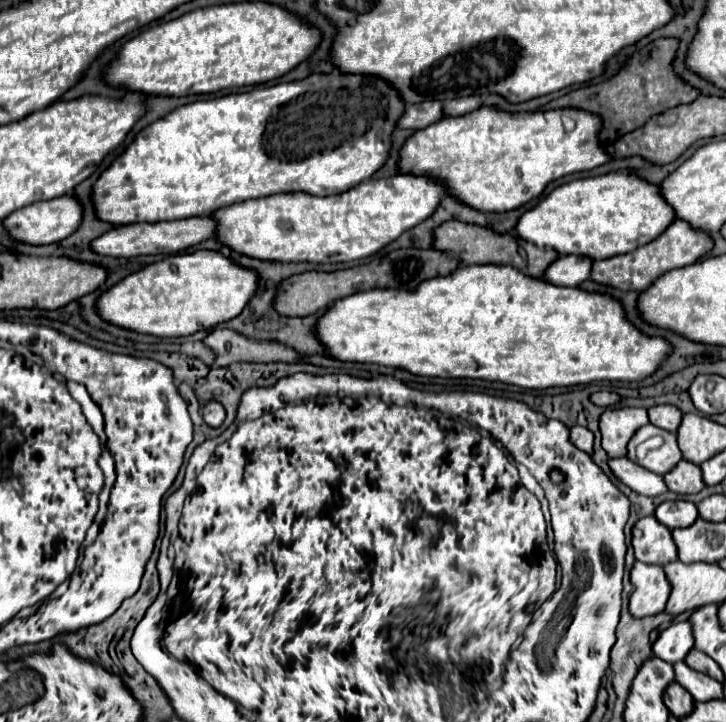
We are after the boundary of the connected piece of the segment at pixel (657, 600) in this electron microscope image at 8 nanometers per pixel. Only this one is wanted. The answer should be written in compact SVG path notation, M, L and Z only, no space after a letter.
M635 562L635 566L631 568L631 586L631 616L647 618L665 610L667 598L671 594L671 584L663 572L663 566Z

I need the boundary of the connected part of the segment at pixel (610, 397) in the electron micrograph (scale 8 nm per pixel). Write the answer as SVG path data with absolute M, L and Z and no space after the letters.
M595 392L595 394L591 394L591 402L597 406L611 406L611 404L619 402L619 396L613 392Z

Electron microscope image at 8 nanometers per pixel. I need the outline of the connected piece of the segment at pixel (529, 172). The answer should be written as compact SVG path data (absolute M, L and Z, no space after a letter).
M481 106L467 116L447 116L429 128L417 130L401 148L401 172L413 172L421 176L441 178L451 196L457 196L465 204L483 212L505 212L527 204L543 194L545 186L567 174L593 170L613 156L599 140L603 120L593 112L581 108L559 110L533 110L533 112L507 112L499 106Z

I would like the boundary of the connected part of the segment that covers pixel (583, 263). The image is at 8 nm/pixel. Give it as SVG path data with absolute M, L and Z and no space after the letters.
M559 256L545 272L545 280L557 286L579 286L589 278L593 260L585 256Z

